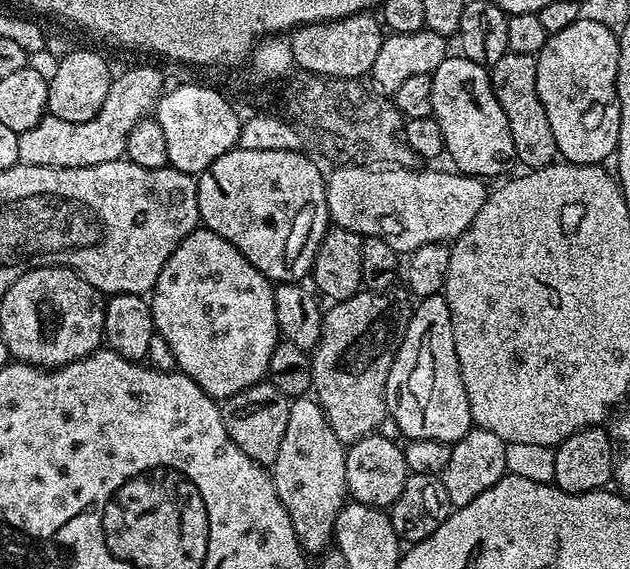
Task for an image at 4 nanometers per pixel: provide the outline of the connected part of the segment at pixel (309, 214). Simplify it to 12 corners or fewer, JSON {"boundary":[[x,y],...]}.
{"boundary":[[302,151],[221,154],[202,227],[268,280],[310,277],[329,227]]}

